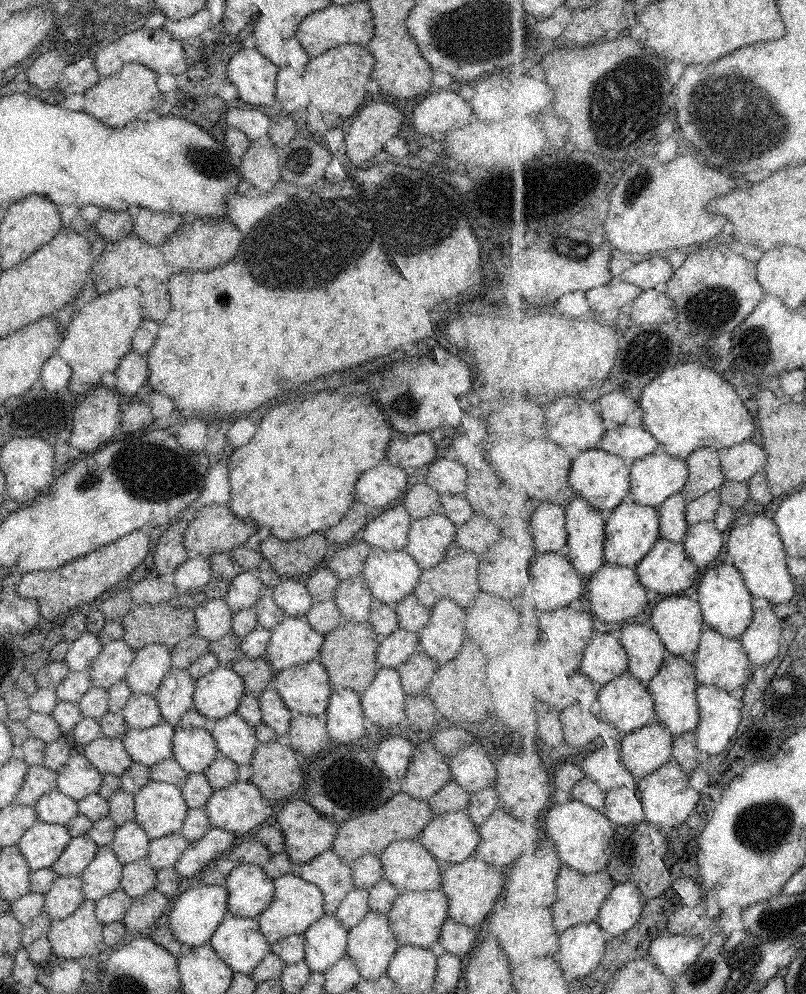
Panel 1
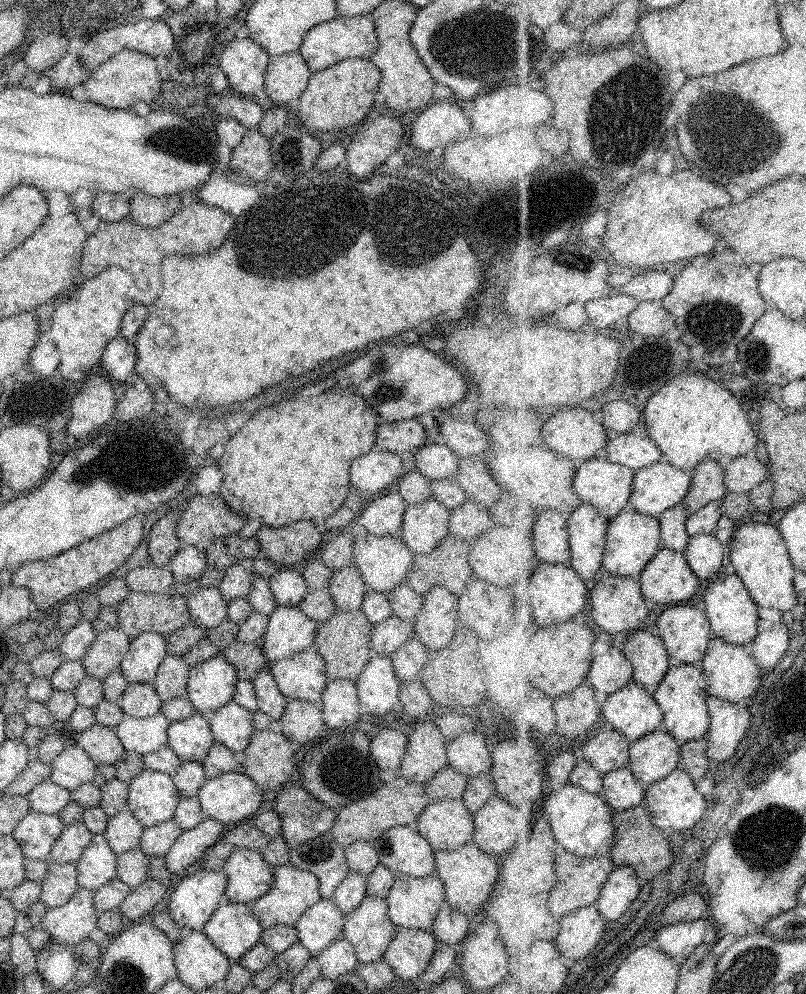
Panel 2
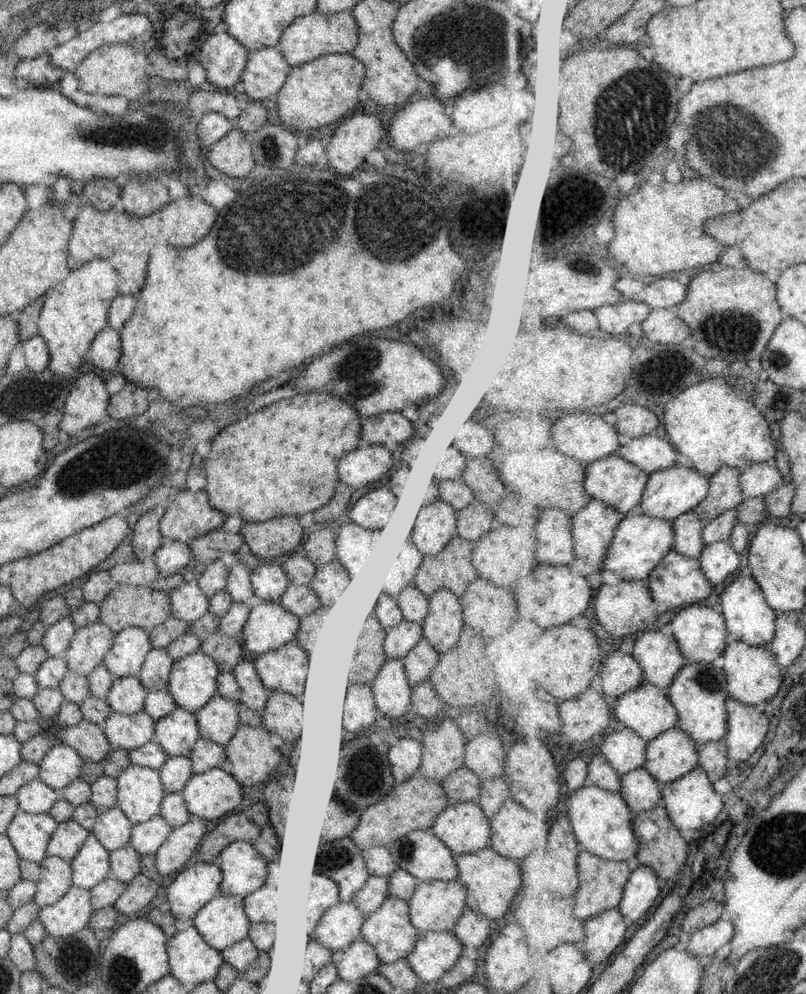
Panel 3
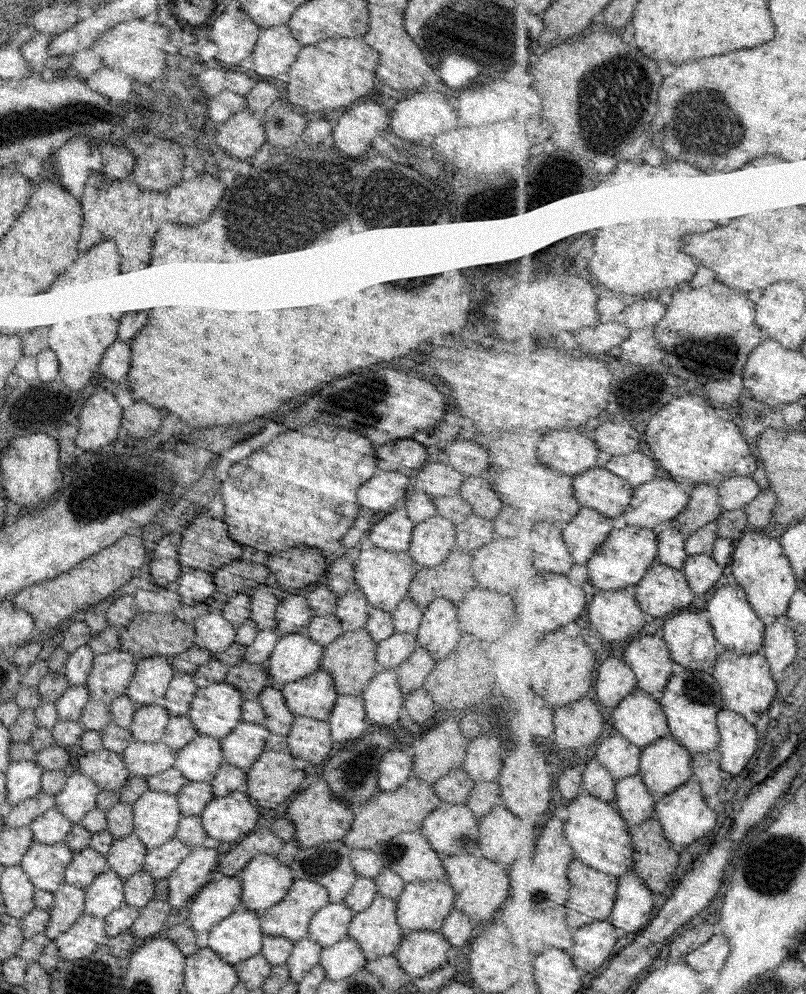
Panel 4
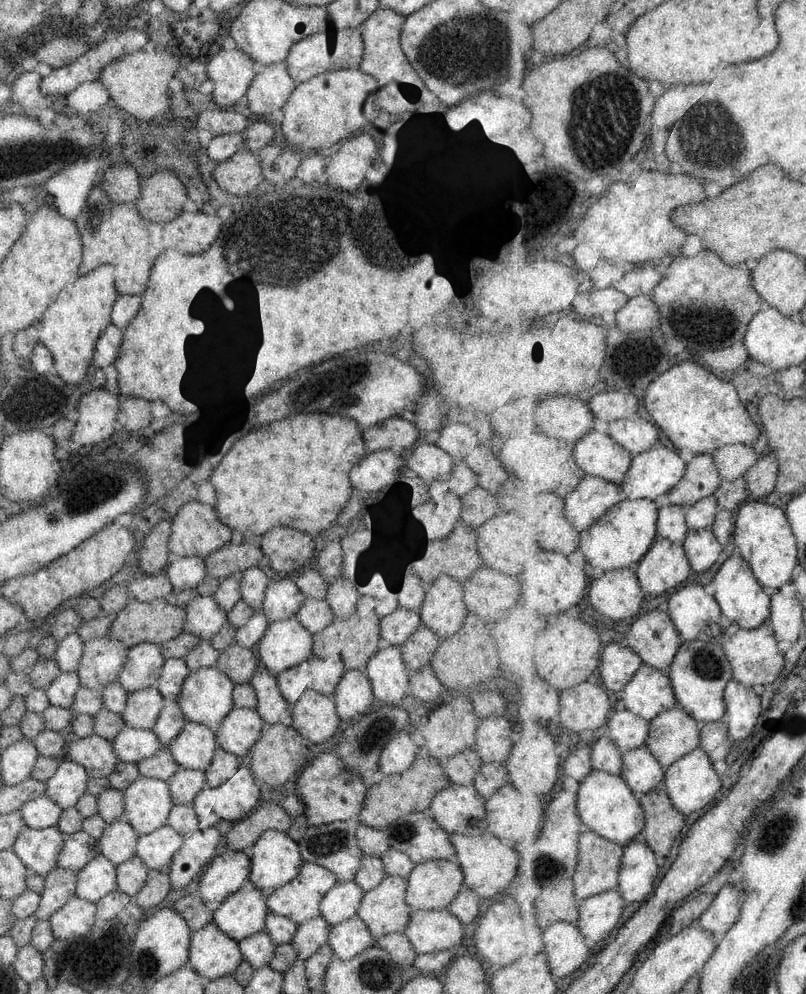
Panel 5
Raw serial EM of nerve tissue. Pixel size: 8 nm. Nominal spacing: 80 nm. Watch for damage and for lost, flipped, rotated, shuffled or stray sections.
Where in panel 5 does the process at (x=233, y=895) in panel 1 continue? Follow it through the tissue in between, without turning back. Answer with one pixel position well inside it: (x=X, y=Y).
(x=274, y=861)

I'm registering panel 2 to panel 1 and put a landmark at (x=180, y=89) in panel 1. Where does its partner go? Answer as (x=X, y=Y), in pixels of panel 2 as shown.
(x=174, y=77)

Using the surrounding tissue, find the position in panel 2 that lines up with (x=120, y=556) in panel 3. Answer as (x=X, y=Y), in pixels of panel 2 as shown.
(x=136, y=561)

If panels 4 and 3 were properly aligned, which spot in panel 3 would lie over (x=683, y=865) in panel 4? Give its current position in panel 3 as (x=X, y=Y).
(x=694, y=846)

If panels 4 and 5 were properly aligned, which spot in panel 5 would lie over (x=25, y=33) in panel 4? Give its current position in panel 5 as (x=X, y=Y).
(x=24, y=68)

